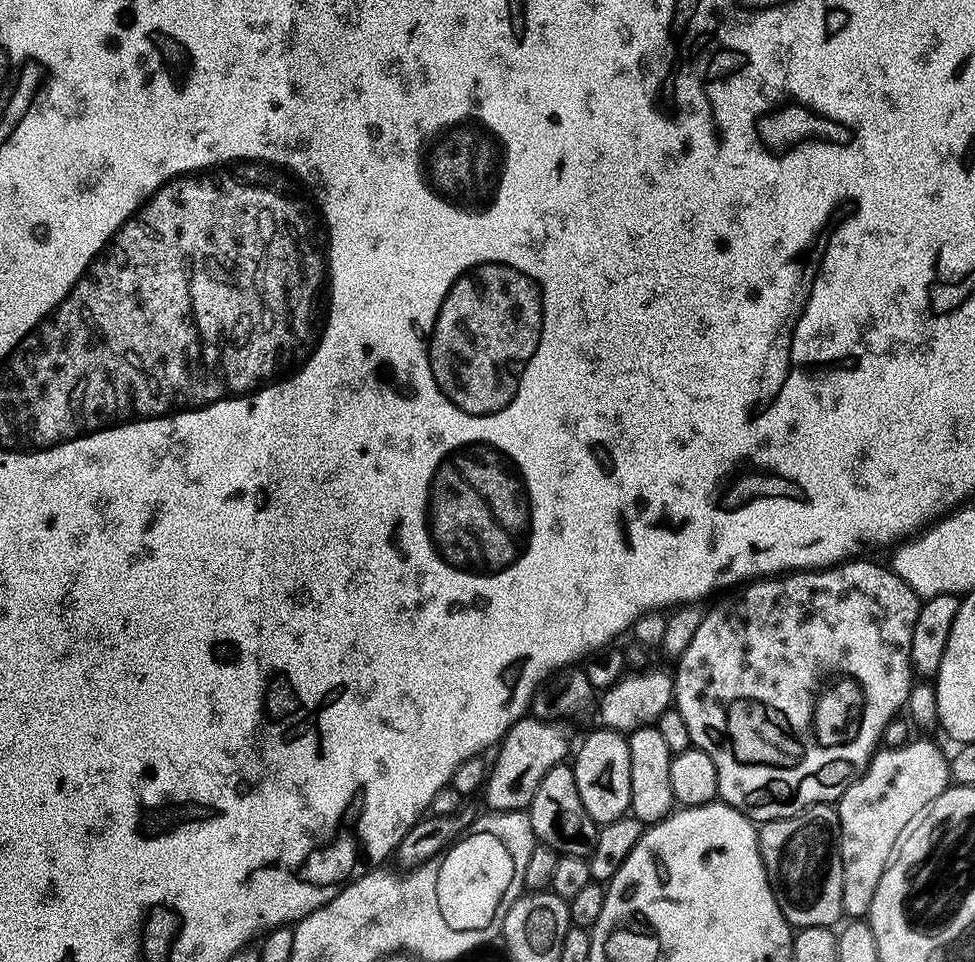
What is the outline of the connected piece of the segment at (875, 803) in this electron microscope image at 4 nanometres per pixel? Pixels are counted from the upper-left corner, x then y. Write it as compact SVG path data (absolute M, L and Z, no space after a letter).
M912 738L897 748L881 747L868 763L868 769L842 793L838 811L845 917L867 917L878 882L882 882L882 874L888 869L902 837L928 805L949 787L949 757L944 757L943 750L934 741Z

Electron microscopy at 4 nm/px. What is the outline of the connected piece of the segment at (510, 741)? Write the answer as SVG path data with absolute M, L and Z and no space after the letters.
M525 714L521 720L514 722L514 726L510 726L510 730L495 749L495 752L497 751L496 764L494 760L482 787L482 795L484 794L484 800L489 804L489 809L492 812L522 812L527 810L542 778L546 778L547 772L556 764L565 763L567 756L564 755L568 752L568 732L564 727L563 723L555 720L541 720L539 716L531 714Z

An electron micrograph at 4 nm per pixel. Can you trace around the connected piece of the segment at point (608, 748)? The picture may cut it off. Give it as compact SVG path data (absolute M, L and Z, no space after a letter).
M603 726L597 729L597 732L590 733L581 742L572 769L574 770L574 782L578 782L578 795L582 797L582 806L586 806L586 814L590 814L590 818L594 818L597 825L603 826L625 815L632 807L630 802L630 746L625 733L611 732Z

